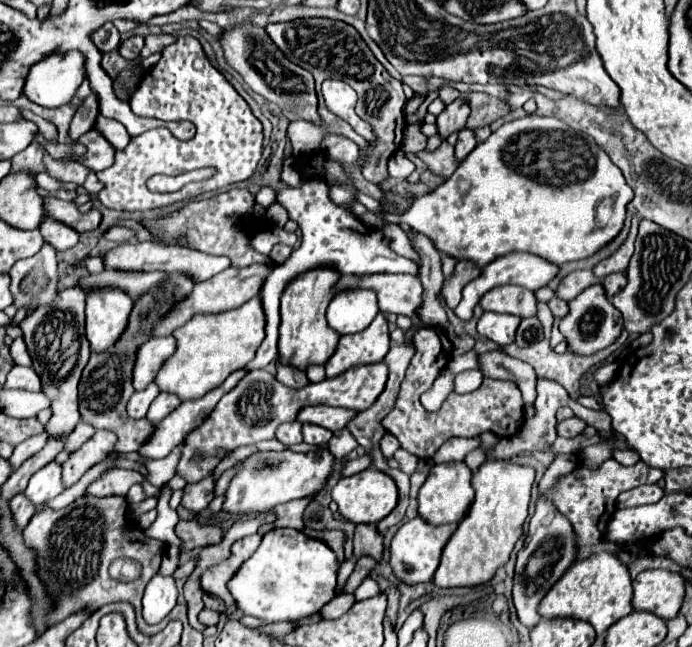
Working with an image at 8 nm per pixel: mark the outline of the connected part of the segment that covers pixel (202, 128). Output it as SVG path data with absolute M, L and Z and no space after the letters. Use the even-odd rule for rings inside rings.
M184 35L178 37L176 43L164 47L162 51L162 59L142 77L138 89L132 93L130 97L130 107L136 115L142 117L156 117L156 119L168 119L168 121L192 121L196 125L196 135L190 141L180 141L176 139L172 133L142 133L138 137L132 137L126 149L116 149L116 159L114 165L96 173L100 183L104 183L104 189L98 193L98 199L104 207L108 209L116 209L116 211L146 211L152 207L164 207L170 205L174 201L186 201L190 197L196 197L200 193L206 191L214 191L214 189L222 189L230 183L238 183L248 179L254 169L256 163L262 157L264 151L264 133L262 133L262 123L252 115L248 103L238 95L238 91L226 81L226 77L212 67L212 63L208 61L206 53L202 51L198 39ZM200 167L216 167L218 175L212 179L206 179L202 183L190 183L186 187L182 187L176 193L148 193L146 181L154 175L154 173L166 173L166 175L180 175L186 173L190 169L200 169Z

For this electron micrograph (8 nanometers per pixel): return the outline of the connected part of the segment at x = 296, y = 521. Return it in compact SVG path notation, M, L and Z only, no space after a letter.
M308 495L308 497L296 499L296 501L288 501L288 503L284 503L284 505L278 505L278 507L274 509L274 513L276 513L274 525L276 525L276 527L304 529L304 519L302 519L302 515L304 515L304 511L306 511L306 507L310 505L312 499L314 499L314 497Z

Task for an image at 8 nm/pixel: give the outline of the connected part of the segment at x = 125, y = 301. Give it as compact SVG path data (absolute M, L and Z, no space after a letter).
M120 289L92 291L86 297L86 337L94 353L106 351L124 335L134 301Z

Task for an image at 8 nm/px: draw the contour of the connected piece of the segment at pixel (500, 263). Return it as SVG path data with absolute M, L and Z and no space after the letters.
M508 253L492 263L488 263L480 275L476 279L472 279L466 287L462 290L462 300L460 301L460 307L454 309L454 313L460 317L460 319L470 319L472 317L472 309L478 305L480 297L494 289L494 287L500 287L500 285L518 285L518 287L524 287L524 289L530 289L530 291L536 291L540 287L544 287L554 275L558 273L558 265L554 263L548 263L544 259L540 259L538 255L532 255L532 253Z

